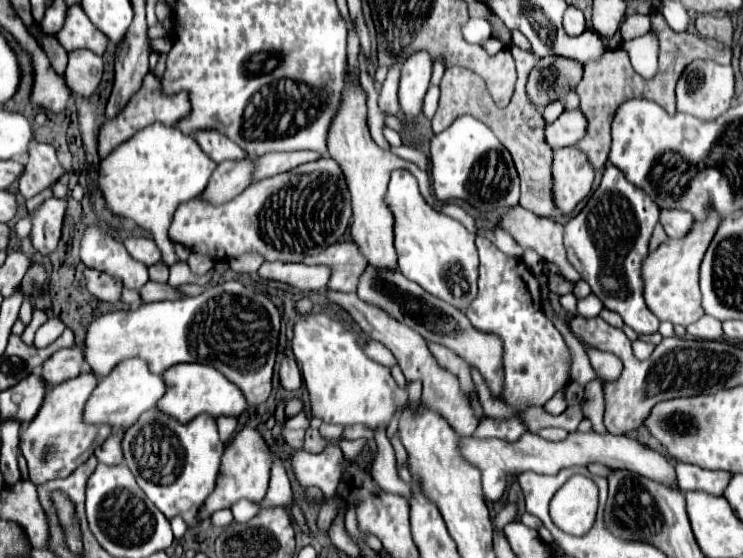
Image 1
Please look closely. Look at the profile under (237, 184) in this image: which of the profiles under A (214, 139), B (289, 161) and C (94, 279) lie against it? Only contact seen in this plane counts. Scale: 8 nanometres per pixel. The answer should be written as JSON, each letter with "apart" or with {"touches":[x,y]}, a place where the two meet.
{"A":{"touches":[233,160]},"B":{"touches":[256,168]},"C":"apart"}

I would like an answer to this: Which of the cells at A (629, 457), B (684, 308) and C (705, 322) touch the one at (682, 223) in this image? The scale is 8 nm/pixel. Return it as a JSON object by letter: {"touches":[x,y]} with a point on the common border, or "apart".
{"A":"apart","B":{"touches":[685,236]},"C":"apart"}

